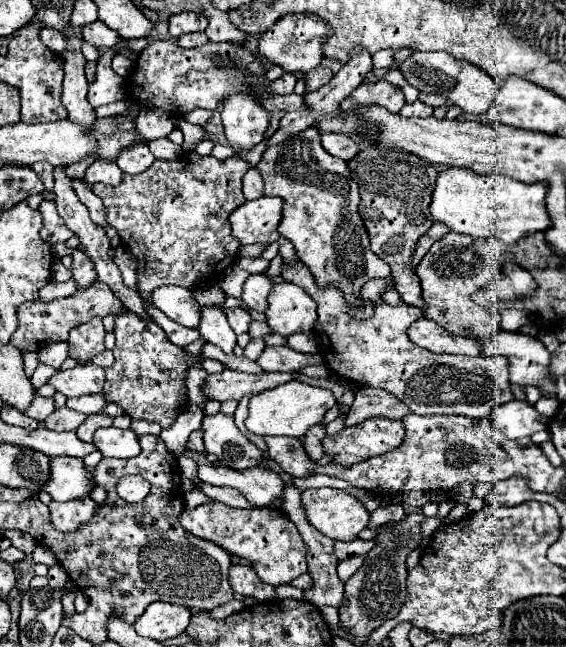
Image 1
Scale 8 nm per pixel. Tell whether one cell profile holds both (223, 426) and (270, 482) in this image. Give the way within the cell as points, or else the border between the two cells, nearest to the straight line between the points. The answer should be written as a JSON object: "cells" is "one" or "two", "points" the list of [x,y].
{"cells":"two","points":[[221,464],[225,464],[228,467],[237,470],[249,469],[250,467],[261,465]]}

